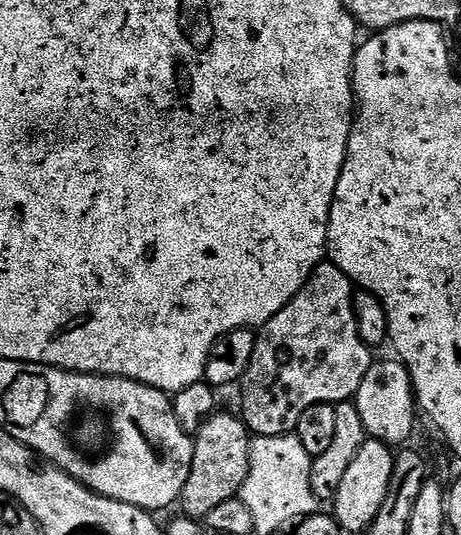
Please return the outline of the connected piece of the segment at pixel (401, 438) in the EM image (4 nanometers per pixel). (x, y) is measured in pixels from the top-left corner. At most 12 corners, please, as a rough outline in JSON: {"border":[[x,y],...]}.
{"border":[[374,360],[355,404],[366,434],[413,437],[419,406],[400,360]]}

